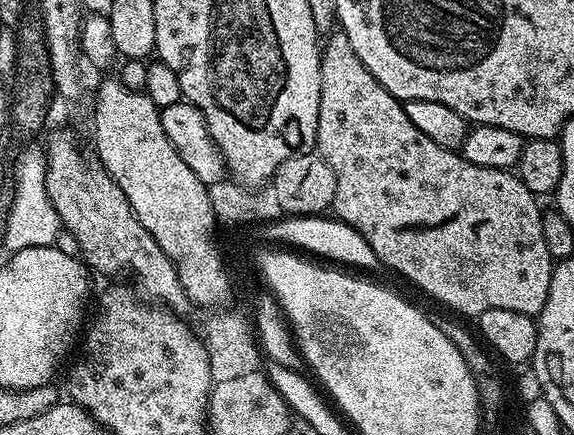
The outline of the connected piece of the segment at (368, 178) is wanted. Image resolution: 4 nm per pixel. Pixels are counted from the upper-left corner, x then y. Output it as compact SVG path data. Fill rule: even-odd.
M335 33L331 39L331 48L322 52L319 60L321 65L321 101L319 102L319 116L317 117L317 144L318 154L323 156L323 160L333 169L333 177L337 181L335 190L335 201L333 204L334 218L343 223L348 223L369 243L373 252L383 262L384 268L396 271L399 275L404 275L415 287L420 287L431 299L436 299L439 303L444 303L451 311L456 311L459 315L471 315L477 317L485 313L485 309L513 309L513 313L525 313L532 317L537 317L545 305L545 297L549 297L549 281L551 280L551 268L553 260L549 249L545 249L545 237L541 233L544 212L539 211L537 196L529 193L525 185L520 181L518 174L501 169L485 169L481 165L473 165L465 161L465 157L459 151L450 151L441 145L429 141L425 133L420 133L413 126L413 121L405 117L403 103L389 89L385 89L361 65L361 57L353 53L353 45L349 45L349 37L341 33Z

